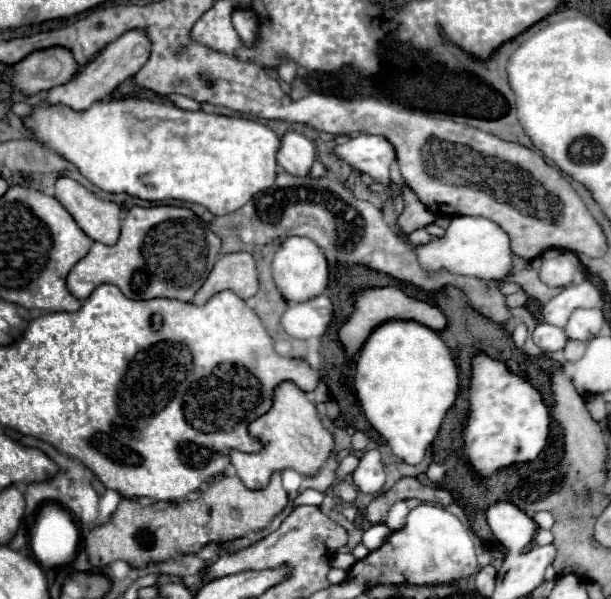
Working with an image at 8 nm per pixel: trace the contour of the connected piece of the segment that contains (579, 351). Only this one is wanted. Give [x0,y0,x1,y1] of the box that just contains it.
[563,341,585,361]

